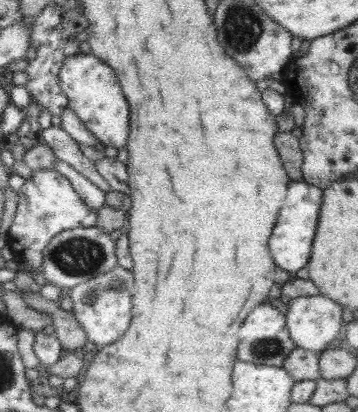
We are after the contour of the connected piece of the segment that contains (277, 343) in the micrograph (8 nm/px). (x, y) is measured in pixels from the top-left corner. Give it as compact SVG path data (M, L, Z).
M274 303L258 305L243 323L244 325L242 325L240 333L238 333L238 337L240 337L238 359L255 365L270 365L283 368L283 362L296 348L296 345L289 335L285 316L274 307Z

